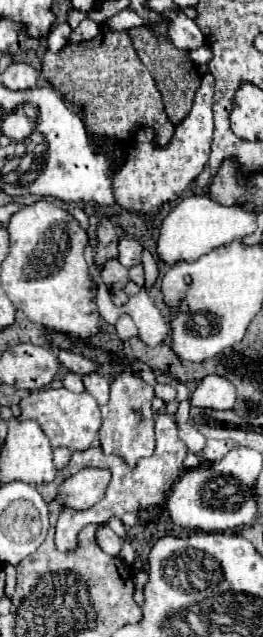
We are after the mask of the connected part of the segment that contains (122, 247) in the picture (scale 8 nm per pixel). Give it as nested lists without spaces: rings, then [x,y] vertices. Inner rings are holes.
[[[122,238],[118,242],[118,256],[120,256],[120,264],[126,266],[126,268],[138,264],[140,258],[142,258],[140,242],[134,240],[134,238]]]

